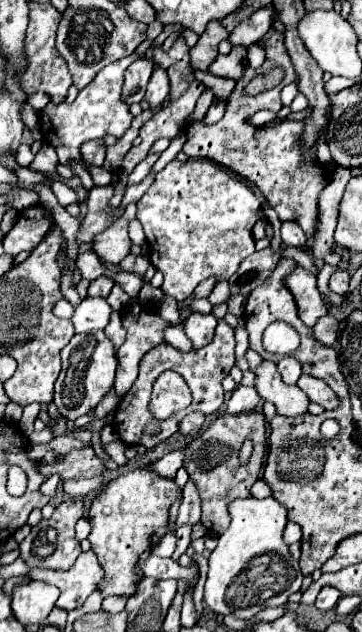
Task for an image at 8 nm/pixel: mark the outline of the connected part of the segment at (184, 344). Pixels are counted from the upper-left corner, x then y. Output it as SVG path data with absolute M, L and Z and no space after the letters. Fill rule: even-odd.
M171 326L171 328L167 328L167 330L165 330L165 338L167 338L167 342L169 342L171 346L175 346L177 350L183 350L183 352L191 352L191 350L195 350L193 344L191 344L191 340L187 338L185 330L179 328L179 326Z

